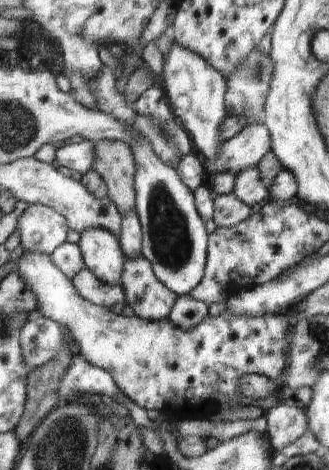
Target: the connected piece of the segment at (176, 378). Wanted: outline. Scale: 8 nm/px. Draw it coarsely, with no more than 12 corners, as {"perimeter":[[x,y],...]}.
{"perimeter":[[51,255],[16,272],[40,315],[143,409],[207,416],[285,373],[290,315],[181,329],[86,301]]}

